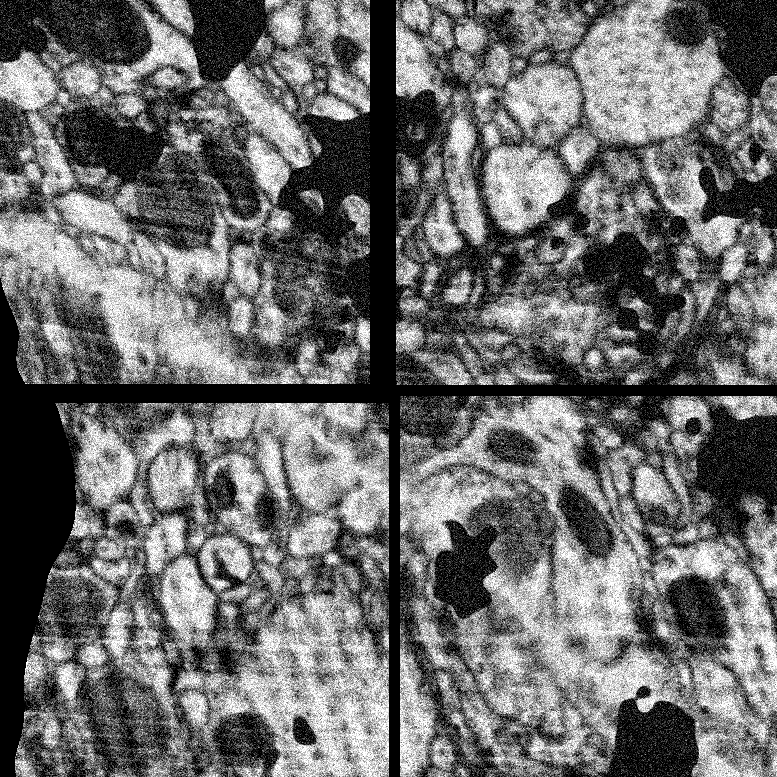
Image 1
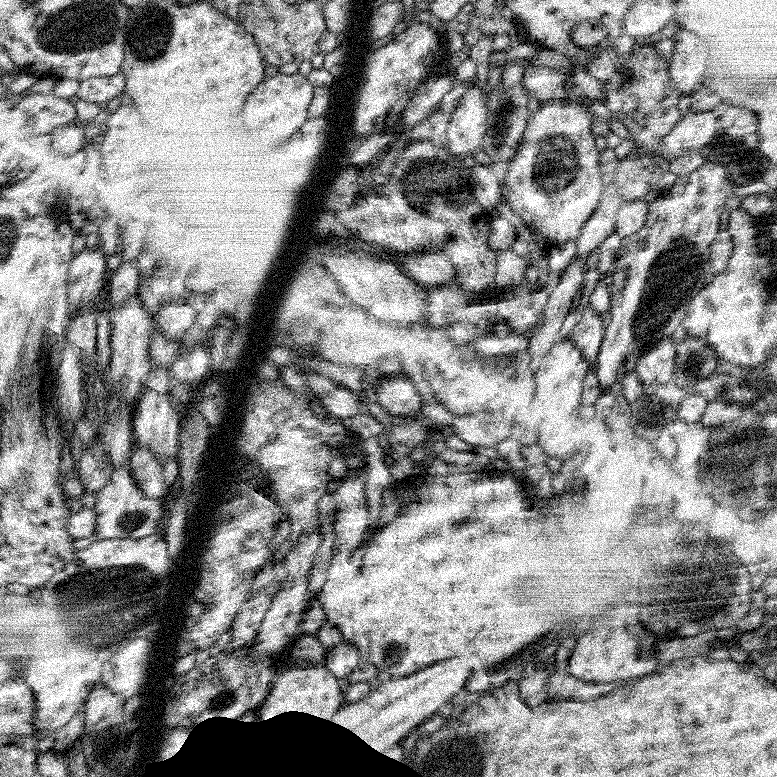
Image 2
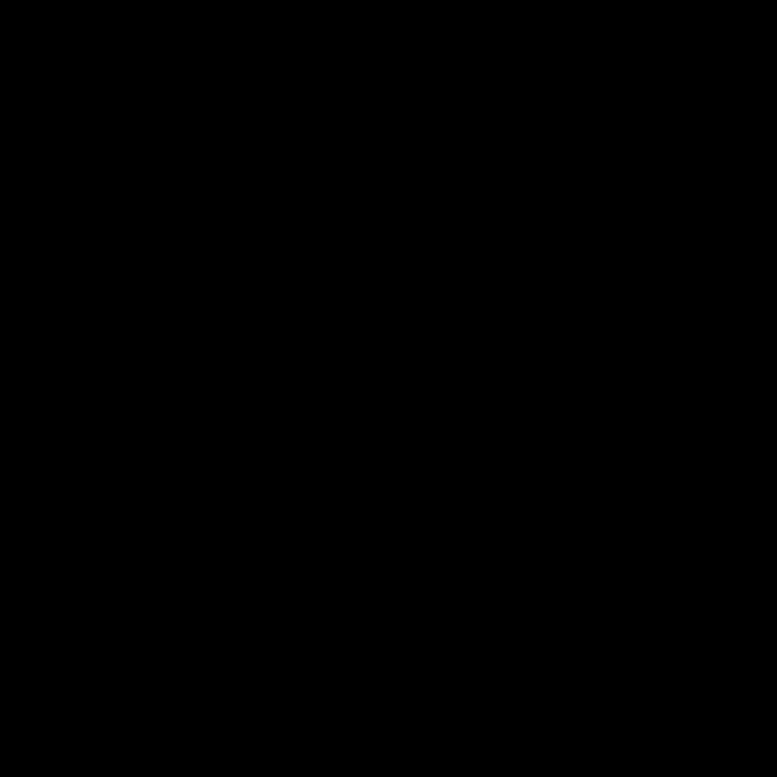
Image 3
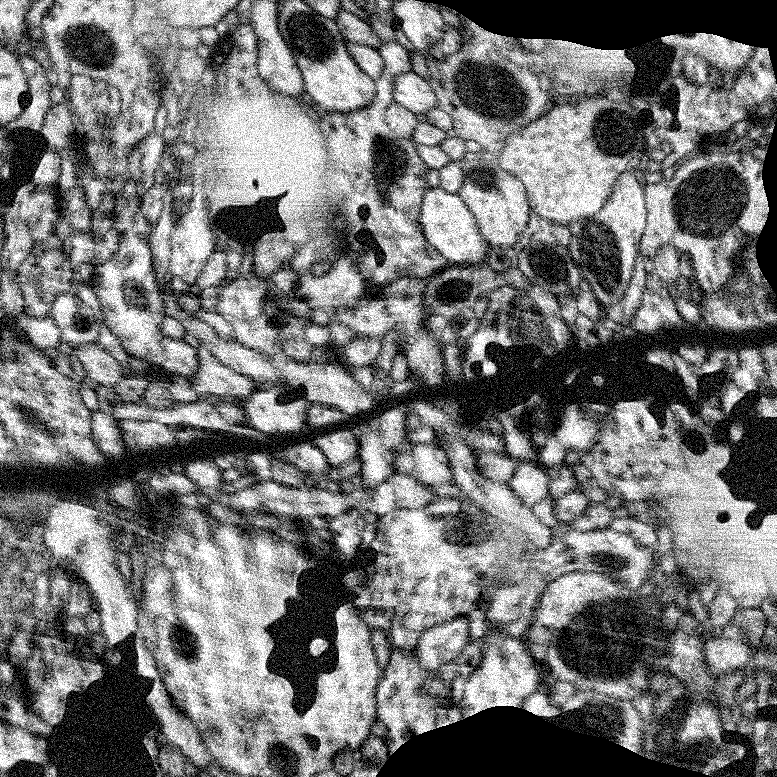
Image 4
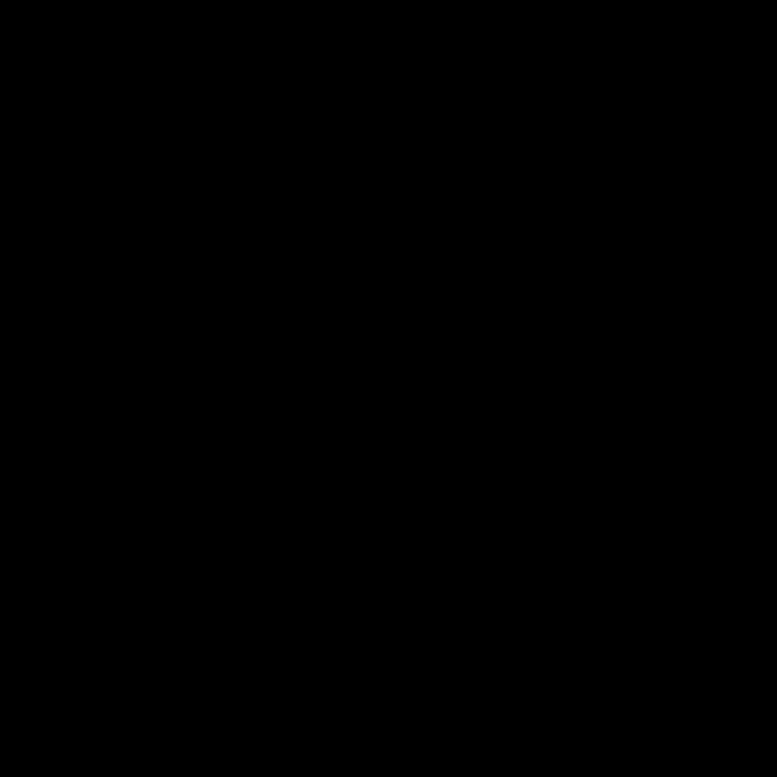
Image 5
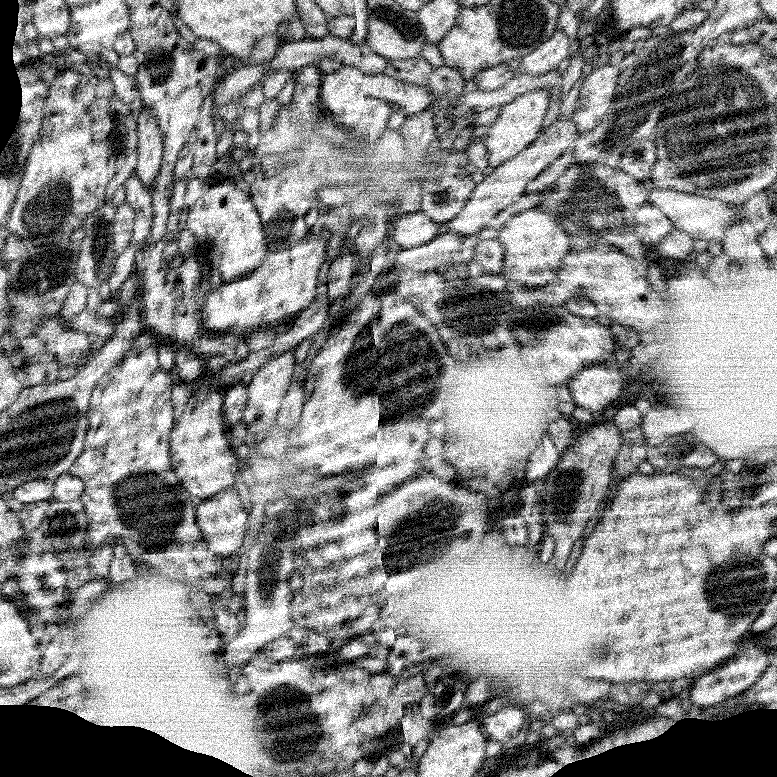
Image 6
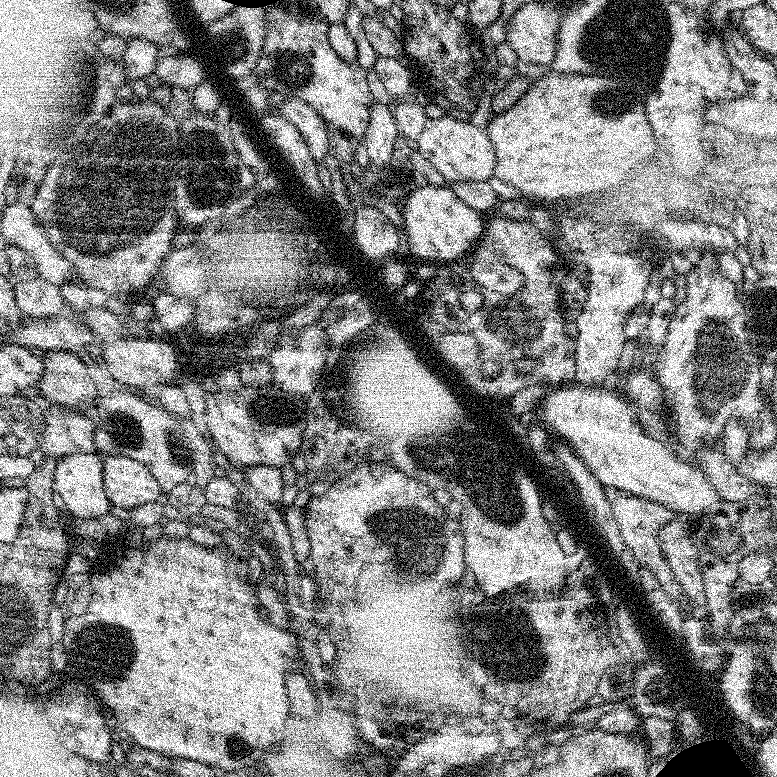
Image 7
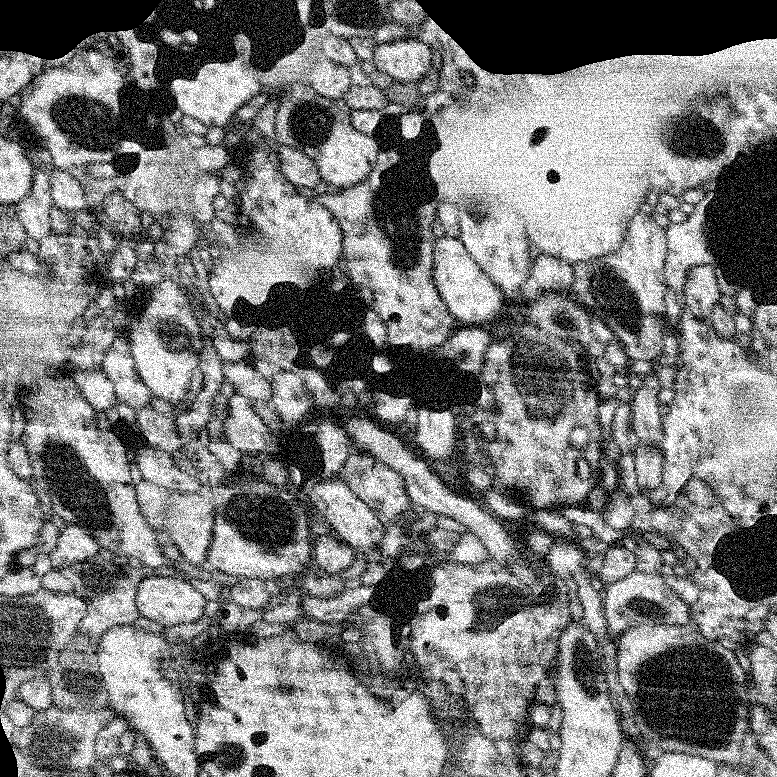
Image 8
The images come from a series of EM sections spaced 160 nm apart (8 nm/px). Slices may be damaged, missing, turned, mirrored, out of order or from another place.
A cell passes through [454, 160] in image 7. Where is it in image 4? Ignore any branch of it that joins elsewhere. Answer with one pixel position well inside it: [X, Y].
[498, 198]

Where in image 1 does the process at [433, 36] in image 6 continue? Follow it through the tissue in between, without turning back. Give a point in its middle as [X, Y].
[462, 138]

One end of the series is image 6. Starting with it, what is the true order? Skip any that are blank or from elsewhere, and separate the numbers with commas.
6, 7, 1, 2, 8, 4

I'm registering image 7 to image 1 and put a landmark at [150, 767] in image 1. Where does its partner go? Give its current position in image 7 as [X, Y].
[15, 666]

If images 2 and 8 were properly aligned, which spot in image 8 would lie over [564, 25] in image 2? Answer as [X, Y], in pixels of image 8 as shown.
[136, 193]

